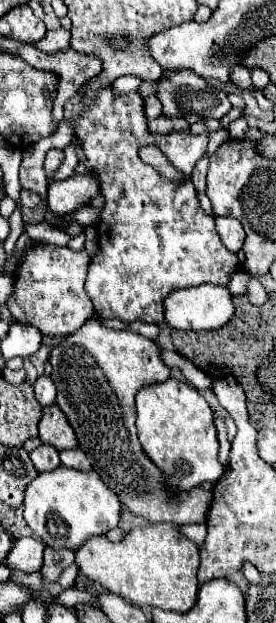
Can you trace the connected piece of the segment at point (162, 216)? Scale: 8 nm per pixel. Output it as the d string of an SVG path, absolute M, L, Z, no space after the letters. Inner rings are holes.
M84 82L74 96L64 104L64 118L72 120L76 138L82 140L86 160L78 162L74 176L92 174L100 182L100 194L104 196L104 208L100 212L98 220L98 252L96 262L90 264L88 280L86 280L86 292L90 300L94 302L94 310L100 318L118 318L122 322L164 322L164 308L162 300L182 288L200 286L200 284L220 284L226 286L234 274L234 270L240 268L238 256L232 254L228 248L224 248L216 228L214 220L206 216L206 212L200 208L198 194L194 190L194 184L190 180L192 168L196 162L206 154L208 148L208 136L190 134L190 130L174 130L168 134L152 134L148 128L148 118L144 116L144 98L140 92L130 92L116 96L112 86L102 86L90 106L82 104L82 96L86 92L88 82ZM144 144L158 144L160 150L166 154L166 158L186 176L184 182L170 182L162 178L152 166L144 164L138 156L138 148Z

